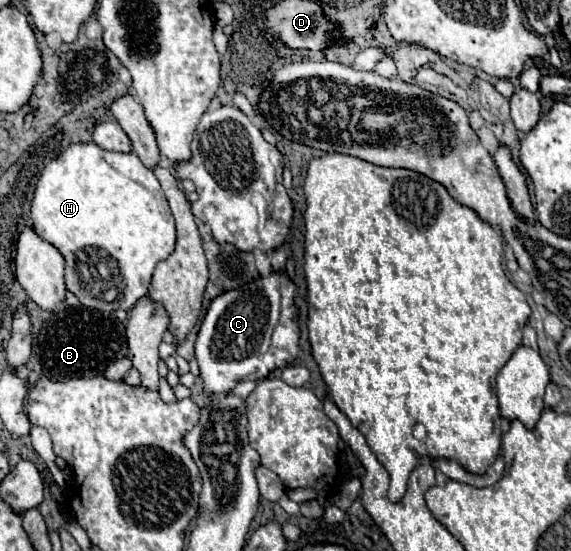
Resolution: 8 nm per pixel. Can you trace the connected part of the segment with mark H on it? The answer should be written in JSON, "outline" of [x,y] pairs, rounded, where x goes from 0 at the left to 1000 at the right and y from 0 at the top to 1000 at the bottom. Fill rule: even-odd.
{"outline":[[[165,258],[123,261],[102,287],[84,294],[63,334],[53,396],[60,403],[60,421],[98,446],[116,468],[119,526],[137,537],[140,552],[186,566],[207,559],[228,563],[235,548],[259,530],[270,483],[291,472],[308,446],[305,396],[270,312],[256,305],[238,279],[189,276]],[[175,483],[193,486],[196,501],[189,508],[179,505]]]}

